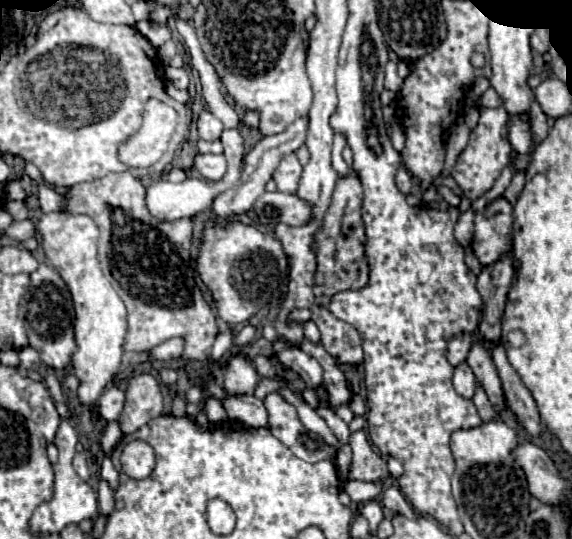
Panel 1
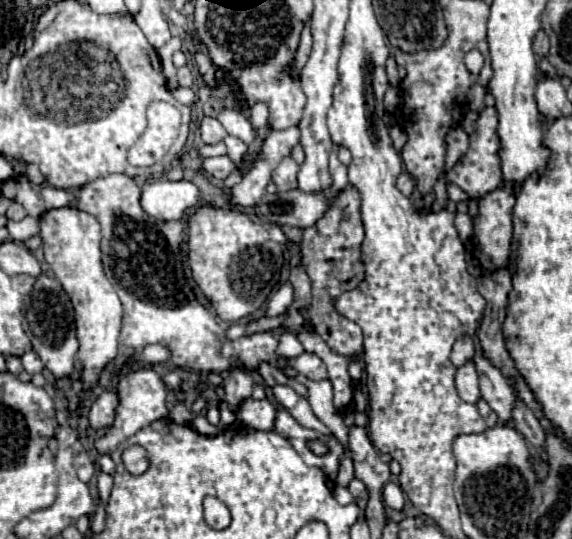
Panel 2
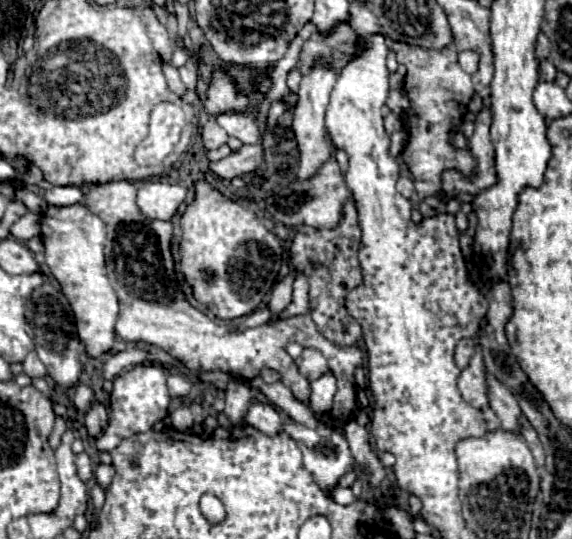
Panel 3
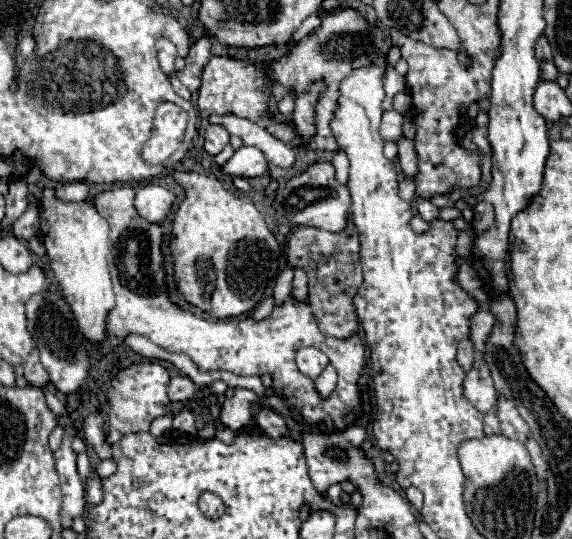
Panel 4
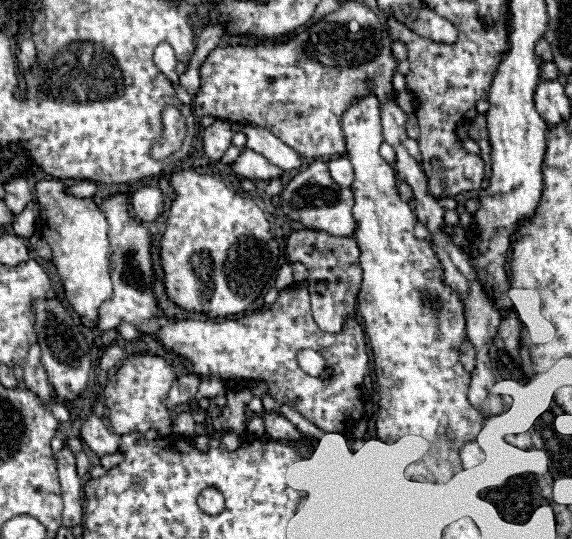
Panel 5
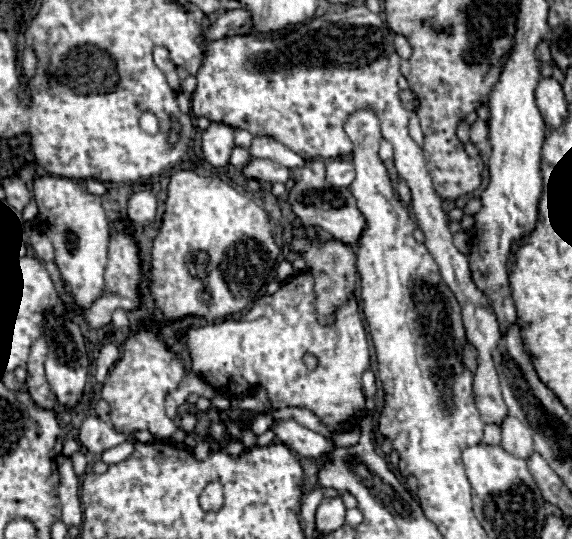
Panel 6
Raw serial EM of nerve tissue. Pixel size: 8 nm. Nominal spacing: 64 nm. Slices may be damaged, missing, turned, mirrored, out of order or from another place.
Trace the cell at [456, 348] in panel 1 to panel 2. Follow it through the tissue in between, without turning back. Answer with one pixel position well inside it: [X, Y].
[464, 350]

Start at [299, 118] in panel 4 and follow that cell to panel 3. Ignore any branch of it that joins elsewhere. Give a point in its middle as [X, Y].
[308, 122]

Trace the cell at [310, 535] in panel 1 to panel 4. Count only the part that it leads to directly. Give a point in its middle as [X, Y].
[317, 533]

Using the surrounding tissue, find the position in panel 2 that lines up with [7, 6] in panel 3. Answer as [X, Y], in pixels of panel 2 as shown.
[7, 6]

